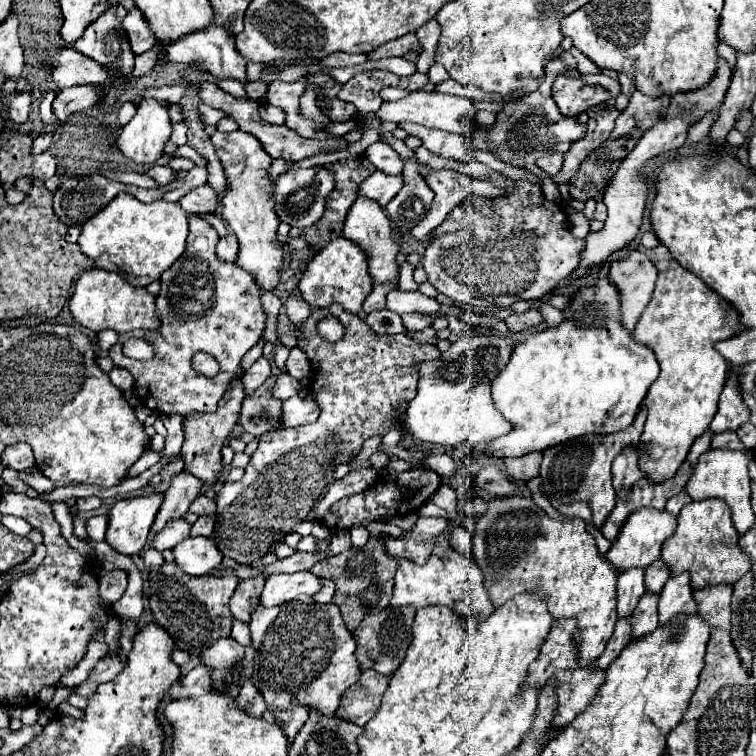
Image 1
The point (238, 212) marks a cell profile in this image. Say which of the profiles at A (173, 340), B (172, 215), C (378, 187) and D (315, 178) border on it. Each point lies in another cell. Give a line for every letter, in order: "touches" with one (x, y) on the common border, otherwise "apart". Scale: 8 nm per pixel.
A: touches (249, 273)
B: apart
C: apart
D: touches (273, 203)

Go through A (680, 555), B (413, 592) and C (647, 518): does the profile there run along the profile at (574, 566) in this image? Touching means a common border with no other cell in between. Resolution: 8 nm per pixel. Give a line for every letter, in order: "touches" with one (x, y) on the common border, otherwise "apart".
A: apart
B: touches (483, 584)
C: touches (611, 564)

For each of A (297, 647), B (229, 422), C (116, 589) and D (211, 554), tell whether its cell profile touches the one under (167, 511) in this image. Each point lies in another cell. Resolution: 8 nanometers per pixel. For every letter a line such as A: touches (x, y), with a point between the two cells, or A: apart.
A: apart
B: touches (194, 475)
C: apart
D: apart

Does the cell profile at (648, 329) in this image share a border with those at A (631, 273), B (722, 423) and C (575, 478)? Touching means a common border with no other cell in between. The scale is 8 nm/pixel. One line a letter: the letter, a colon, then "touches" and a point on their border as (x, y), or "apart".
A: touches (654, 287)
B: touches (719, 398)
C: touches (643, 424)

